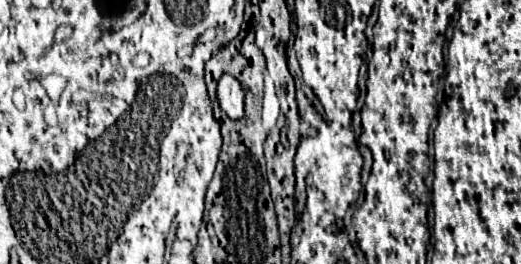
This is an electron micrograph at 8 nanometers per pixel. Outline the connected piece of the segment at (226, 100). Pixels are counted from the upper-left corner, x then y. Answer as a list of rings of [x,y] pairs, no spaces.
[[[223,75],[217,83],[217,101],[221,111],[231,119],[237,121],[245,115],[245,93],[241,89],[241,85],[237,85],[235,77]]]

